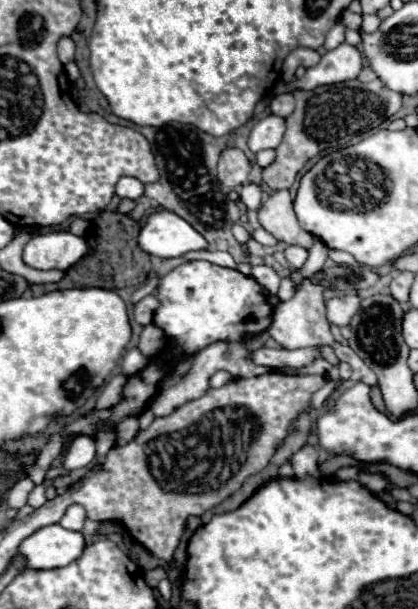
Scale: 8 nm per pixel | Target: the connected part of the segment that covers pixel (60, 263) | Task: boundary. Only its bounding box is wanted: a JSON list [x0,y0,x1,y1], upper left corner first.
[23,232,87,270]

